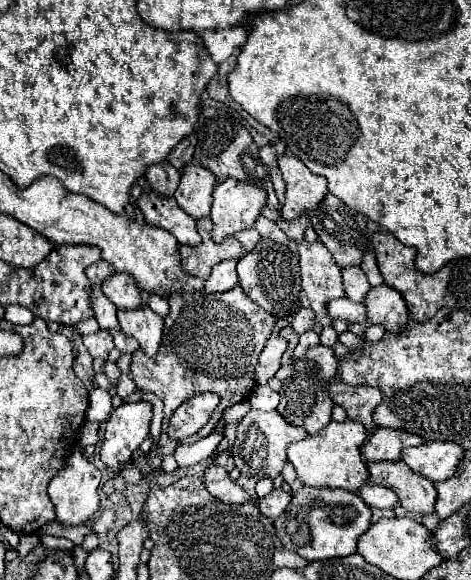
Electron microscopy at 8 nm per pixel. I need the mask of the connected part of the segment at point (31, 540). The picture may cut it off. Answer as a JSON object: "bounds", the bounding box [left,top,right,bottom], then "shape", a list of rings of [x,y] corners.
{"bounds":[16,533,40,559],"shape":[[[30,533],[30,535],[20,535],[20,543],[18,543],[18,547],[16,547],[16,551],[18,551],[18,555],[24,559],[36,545],[40,543],[40,537],[36,535],[36,533]]]}

